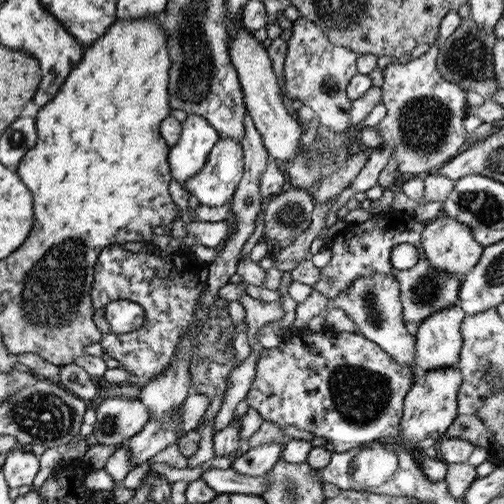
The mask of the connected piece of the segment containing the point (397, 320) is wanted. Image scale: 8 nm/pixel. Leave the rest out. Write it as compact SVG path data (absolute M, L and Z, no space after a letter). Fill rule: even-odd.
M373 274L357 278L349 284L347 290L341 290L339 296L332 298L333 306L345 312L361 336L378 344L397 364L410 368L415 376L422 375L424 370L415 367L415 337L405 329L402 319L402 306L399 299L399 284L389 274Z

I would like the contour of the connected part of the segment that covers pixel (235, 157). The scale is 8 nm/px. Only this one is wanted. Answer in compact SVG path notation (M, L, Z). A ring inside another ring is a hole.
M229 138L218 139L207 156L205 167L201 168L201 171L183 183L183 190L189 196L191 195L197 198L199 205L207 206L210 209L215 209L215 207L221 207L225 203L230 203L233 192L235 192L235 188L237 188L237 184L240 182L243 174L242 150L239 141Z

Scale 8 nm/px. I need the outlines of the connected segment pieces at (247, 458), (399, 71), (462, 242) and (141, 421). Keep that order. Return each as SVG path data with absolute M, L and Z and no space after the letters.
M283 436L279 443L269 443L247 449L232 462L230 468L237 474L245 476L265 475L279 458L286 439Z
M433 42L428 46L423 55L405 64L389 63L382 69L380 102L386 113L375 126L381 135L378 148L389 145L396 172L407 177L433 174L460 153L468 135L461 124L467 117L465 92L441 76L436 67L437 44Z
M442 215L428 222L421 231L420 247L429 266L461 278L475 266L483 250L483 247L472 239L469 227Z
M113 396L97 399L91 405L95 411L92 434L96 444L117 446L137 434L148 422L147 407L137 398Z

